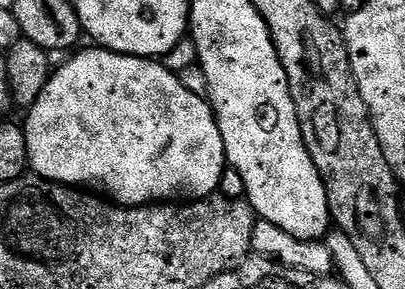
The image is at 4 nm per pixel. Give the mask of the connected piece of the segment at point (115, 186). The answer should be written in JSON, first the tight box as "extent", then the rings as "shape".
{"extent":[24,46,228,208],"shape":[[[89,46],[83,52],[75,51],[64,66],[53,69],[50,81],[44,86],[40,98],[25,113],[24,127],[26,141],[28,142],[28,158],[33,175],[43,176],[57,184],[81,186],[86,190],[93,190],[103,197],[109,198],[115,204],[121,204],[123,208],[140,208],[148,204],[159,202],[189,202],[192,200],[204,200],[207,196],[215,195],[220,186],[220,178],[228,167],[226,151],[224,150],[224,138],[220,134],[220,126],[214,117],[214,110],[203,97],[192,94],[179,82],[175,73],[167,70],[162,62],[145,56],[126,56],[122,52],[112,52],[101,46]]]}

